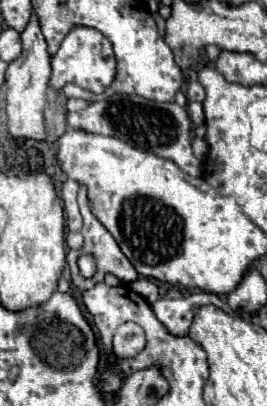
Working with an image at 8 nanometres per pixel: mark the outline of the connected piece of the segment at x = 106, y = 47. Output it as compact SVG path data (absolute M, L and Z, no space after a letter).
M74 26L62 40L58 52L50 58L52 74L50 74L50 88L56 92L62 92L62 88L68 82L74 82L86 90L92 90L96 94L102 94L108 84L114 80L116 72L116 60L110 40L90 26Z

